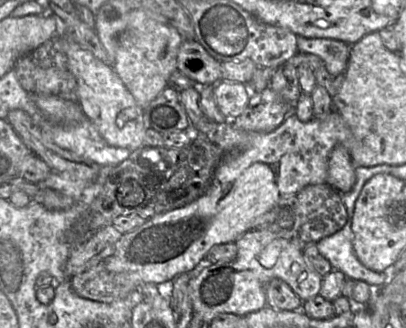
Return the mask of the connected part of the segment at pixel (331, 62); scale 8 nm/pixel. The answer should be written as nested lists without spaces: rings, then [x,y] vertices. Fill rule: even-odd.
[[[298,36],[298,51],[319,56],[327,71],[334,77],[346,71],[351,45],[327,38],[306,38]]]

